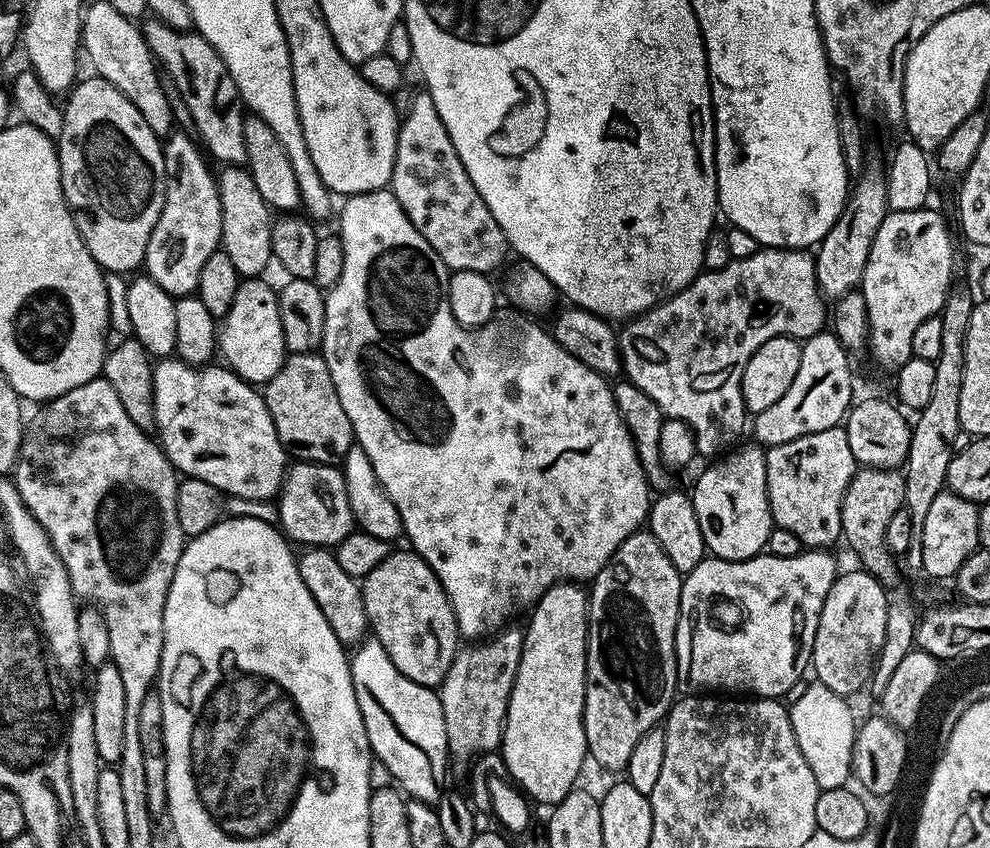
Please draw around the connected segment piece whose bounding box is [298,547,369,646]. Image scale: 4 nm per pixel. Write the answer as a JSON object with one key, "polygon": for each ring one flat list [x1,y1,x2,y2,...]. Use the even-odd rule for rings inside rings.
{"polygon":[[309,547,303,557,299,557,300,577,306,582,306,590,318,602,318,610,322,610,322,618,330,622,330,630,334,630,334,638,338,638,345,646,355,646,365,639,369,631,368,615,364,605,364,594,361,585,342,566,338,566,335,551,327,548]]}

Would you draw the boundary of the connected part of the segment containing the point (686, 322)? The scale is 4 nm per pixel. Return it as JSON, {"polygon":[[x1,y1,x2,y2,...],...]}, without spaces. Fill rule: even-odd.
{"polygon":[[761,247,750,258,741,260,731,260,726,266,713,268,711,270,701,271,696,277,688,283,678,294,668,297,661,304,655,304,649,312,644,312,640,316,633,316,619,329,618,339,620,341,620,363,622,365,623,375,627,383,633,384,642,394,646,394,660,408,660,413,669,420,680,420,686,427,692,431,692,437,696,443,696,451,701,457,710,456,709,458,719,457,727,453,729,449,737,443,735,441,743,432,746,432,746,409,744,399,742,398,742,374,746,362,763,344,770,342,770,338,775,336,790,336,794,340,801,342,810,336,817,336,819,332,825,331,826,328,826,303,825,297,818,286,816,277,816,257,811,251,797,250,795,248,765,248]]}

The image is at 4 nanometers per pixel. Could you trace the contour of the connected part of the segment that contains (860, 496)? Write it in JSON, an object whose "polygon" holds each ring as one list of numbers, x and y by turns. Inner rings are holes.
{"polygon":[[866,468,857,469,850,486,843,494,840,531,844,542,857,554,859,565,881,581,895,572,895,559,885,546,886,524,898,509,904,506,905,482,903,475,895,469]]}

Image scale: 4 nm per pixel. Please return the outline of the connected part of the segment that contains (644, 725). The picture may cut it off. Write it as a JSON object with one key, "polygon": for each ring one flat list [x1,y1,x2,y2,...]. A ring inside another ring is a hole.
{"polygon":[[647,530,630,534,591,581,584,687,584,733,591,763,593,760,612,772,627,769,638,738,657,727,677,699,676,623,680,617,681,583,682,573,666,558,666,550,658,546,658,538]]}

